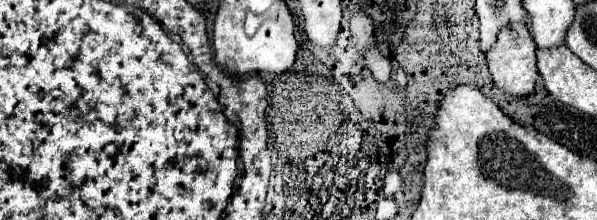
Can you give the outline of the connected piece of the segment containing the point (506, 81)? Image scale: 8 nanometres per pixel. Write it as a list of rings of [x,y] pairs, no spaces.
[[[510,23],[498,31],[496,43],[492,45],[490,53],[486,53],[490,73],[494,77],[494,85],[500,87],[508,95],[526,97],[534,91],[534,83],[538,79],[536,71],[536,43],[532,39],[532,33],[524,23]]]

